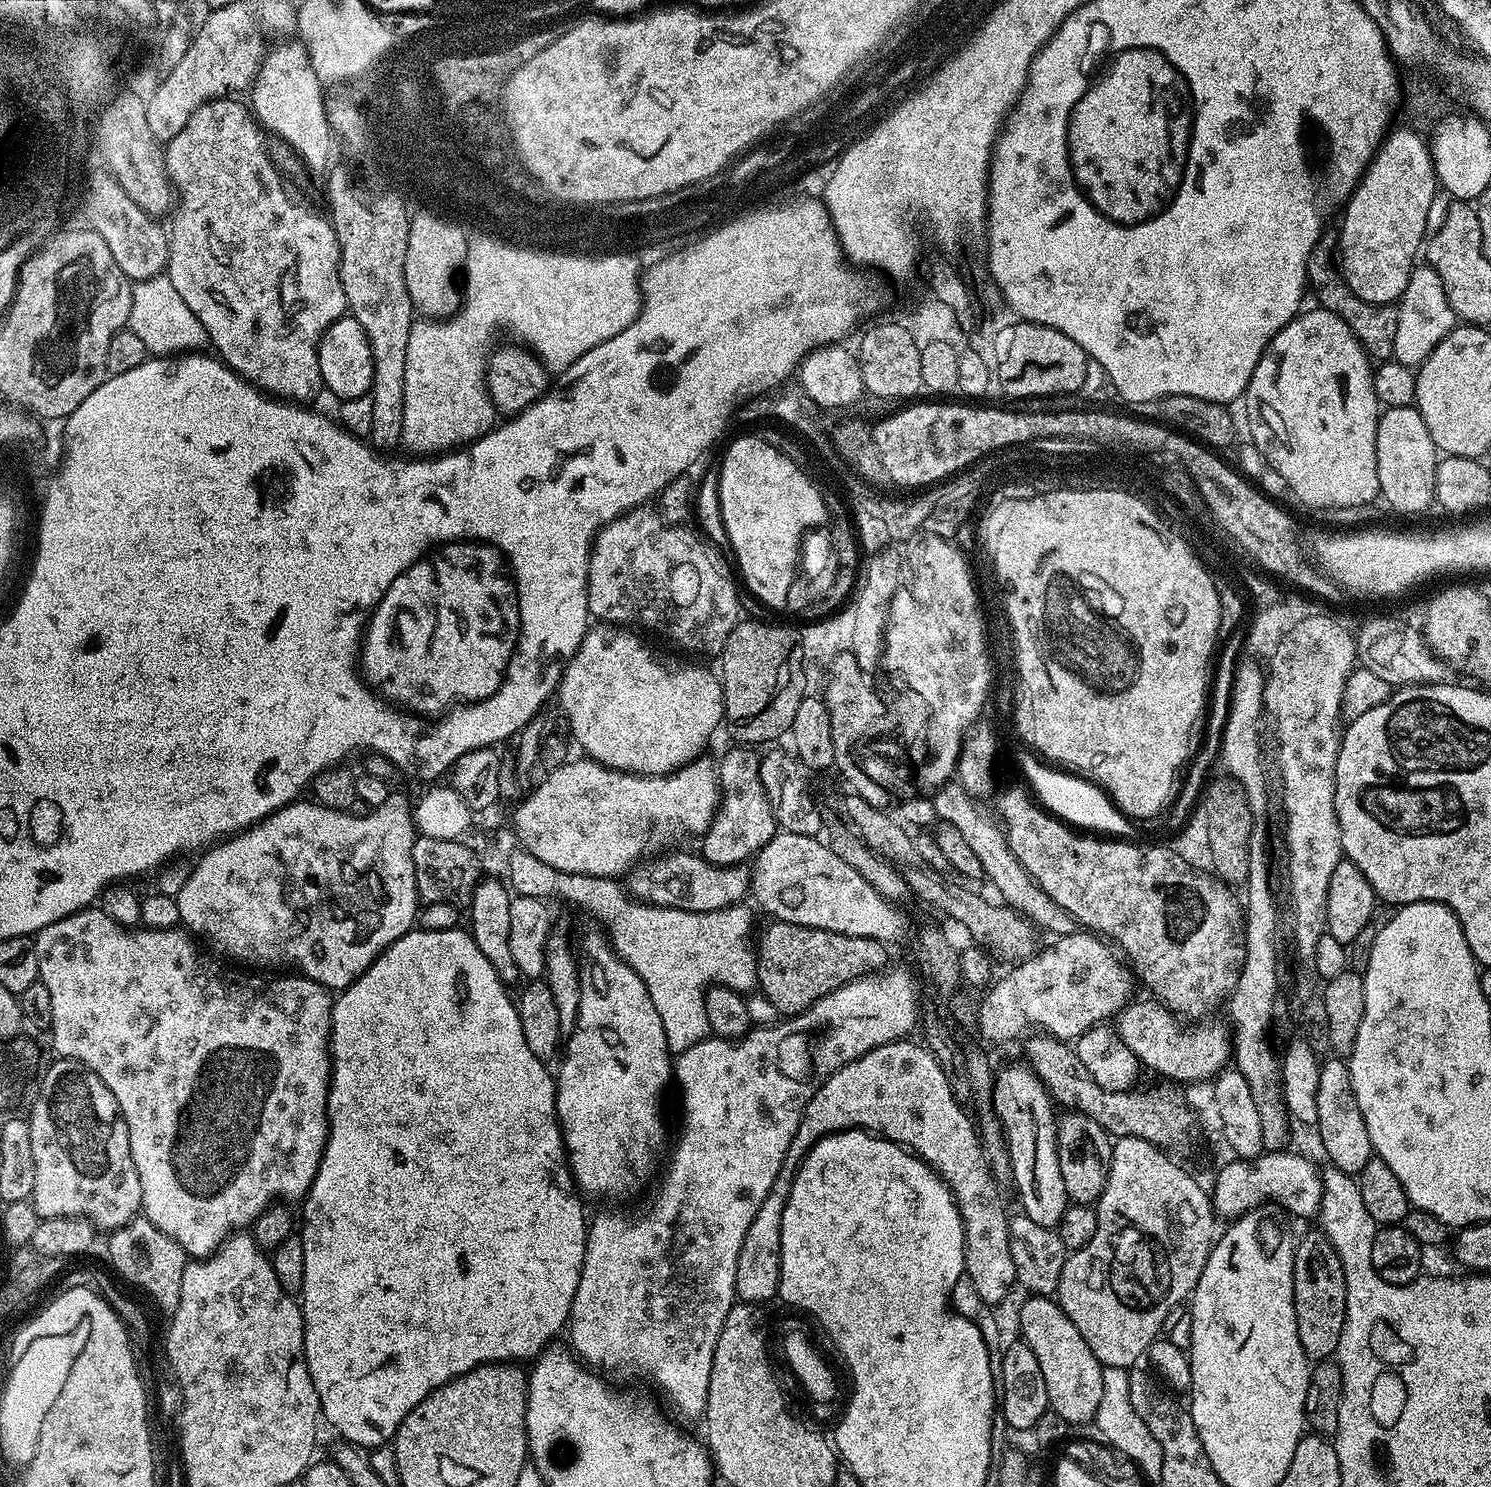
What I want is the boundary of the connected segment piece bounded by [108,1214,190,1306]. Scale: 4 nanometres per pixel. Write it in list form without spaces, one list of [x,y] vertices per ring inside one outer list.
[[[142,1214],[115,1229],[109,1236],[112,1237],[108,1240],[108,1256],[117,1274],[129,1285],[142,1284],[165,1306],[175,1303],[179,1292],[180,1269],[190,1263],[190,1257],[182,1250],[182,1246],[178,1246],[174,1238],[162,1234],[162,1230],[158,1230],[158,1226],[154,1226],[154,1222]]]

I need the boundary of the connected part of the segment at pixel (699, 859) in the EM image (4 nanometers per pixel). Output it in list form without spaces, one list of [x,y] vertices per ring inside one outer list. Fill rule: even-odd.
[[[672,850],[657,855],[627,873],[626,892],[641,904],[653,904],[655,908],[677,908],[691,912],[713,912],[729,904],[741,903],[750,892],[750,872],[747,867],[720,868],[710,864],[703,855]]]

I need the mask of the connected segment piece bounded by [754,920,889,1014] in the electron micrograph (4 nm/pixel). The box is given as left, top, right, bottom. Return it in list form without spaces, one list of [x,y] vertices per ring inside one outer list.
[[[777,920],[770,923],[764,933],[759,933],[755,941],[756,950],[756,982],[762,995],[777,1007],[780,1014],[787,1013],[788,995],[792,992],[792,984],[828,984],[824,986],[839,986],[848,984],[859,976],[867,976],[881,971],[889,963],[889,950],[879,940],[870,937],[850,937],[846,934],[834,933],[830,930],[807,928],[802,925],[787,924]]]

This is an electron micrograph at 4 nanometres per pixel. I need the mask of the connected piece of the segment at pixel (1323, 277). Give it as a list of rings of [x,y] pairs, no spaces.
[[[1329,234],[1321,235],[1319,242],[1314,246],[1314,250],[1308,259],[1308,282],[1307,287],[1317,296],[1319,307],[1330,310],[1331,312],[1339,312],[1340,317],[1350,326],[1350,330],[1359,339],[1364,346],[1365,352],[1369,357],[1376,358],[1376,356],[1384,356],[1380,358],[1388,358],[1393,355],[1394,350],[1394,336],[1396,328],[1397,313],[1391,307],[1381,306],[1378,304],[1367,304],[1362,298],[1355,296],[1350,289],[1346,286],[1343,276],[1340,275],[1340,269],[1334,257],[1338,252],[1338,240],[1335,235],[1328,236]]]

